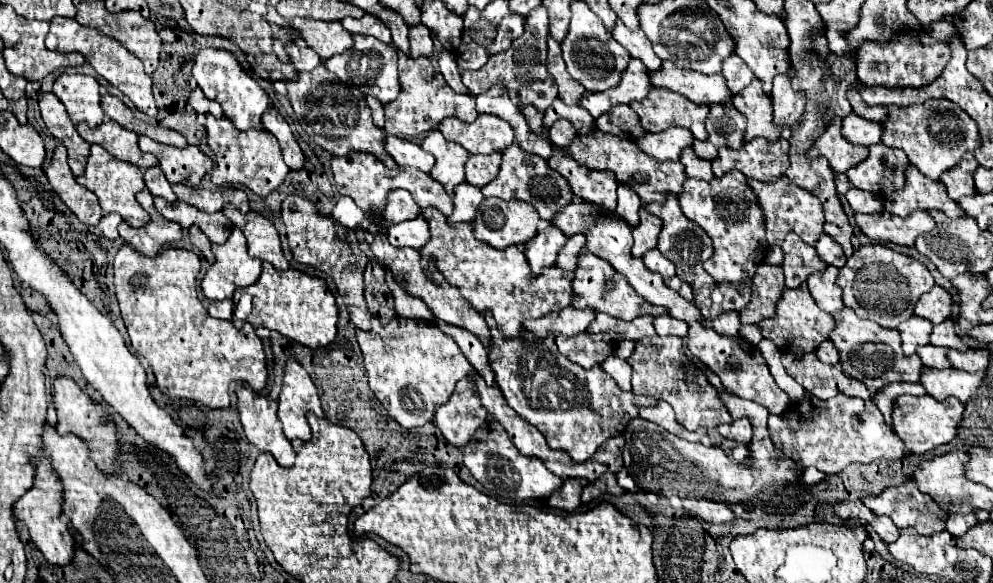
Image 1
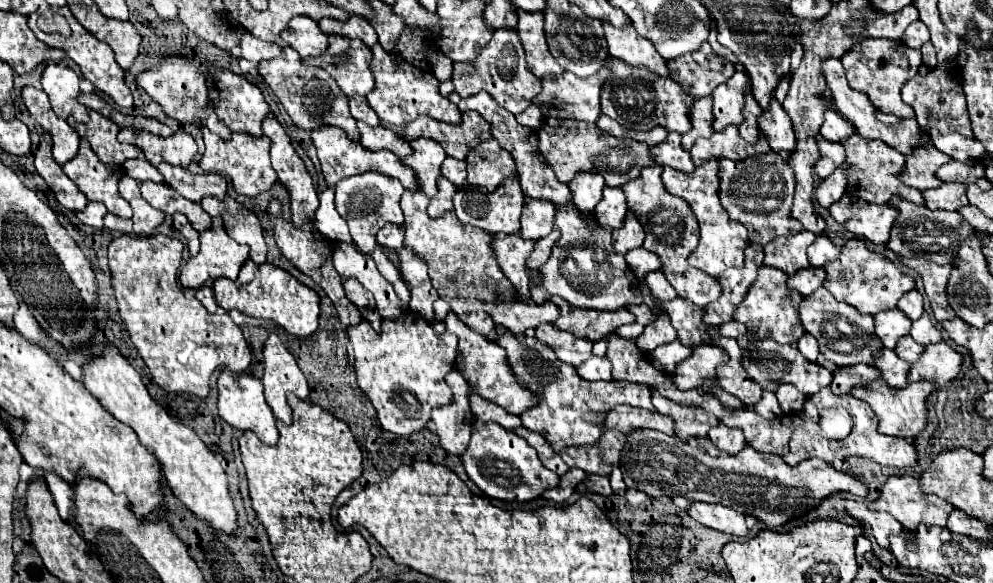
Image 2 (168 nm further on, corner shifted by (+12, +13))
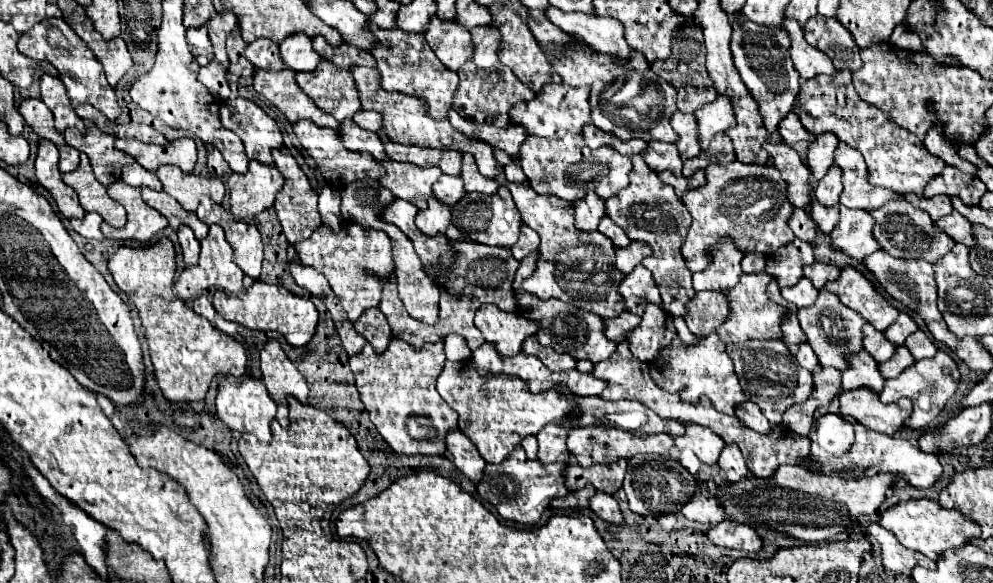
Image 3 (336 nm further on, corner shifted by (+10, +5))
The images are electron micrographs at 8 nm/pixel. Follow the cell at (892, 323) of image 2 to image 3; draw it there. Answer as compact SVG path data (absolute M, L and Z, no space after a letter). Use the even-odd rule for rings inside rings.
M871 324L863 326L863 348L873 358L877 358L877 362L885 362L887 358L891 358L895 354L895 346L891 342L887 342L883 332L875 330Z

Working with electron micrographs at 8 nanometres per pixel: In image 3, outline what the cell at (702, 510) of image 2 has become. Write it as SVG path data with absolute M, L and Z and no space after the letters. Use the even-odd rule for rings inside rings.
M721 522L707 530L707 538L717 546L735 548L735 550L743 550L743 552L759 552L763 548L759 534L747 524Z

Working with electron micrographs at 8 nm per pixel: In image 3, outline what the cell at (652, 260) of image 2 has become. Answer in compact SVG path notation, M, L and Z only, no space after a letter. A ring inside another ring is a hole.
M637 266L619 286L625 310L637 316L643 316L645 304L657 304L661 306L661 294L657 290L657 284L653 282L651 272L645 266Z

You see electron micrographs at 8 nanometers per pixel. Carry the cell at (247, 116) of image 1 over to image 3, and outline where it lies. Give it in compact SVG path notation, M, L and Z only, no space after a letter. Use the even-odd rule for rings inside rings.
M245 98L225 100L223 106L221 122L241 138L247 156L261 164L273 164L271 150L283 148L283 138L275 120Z

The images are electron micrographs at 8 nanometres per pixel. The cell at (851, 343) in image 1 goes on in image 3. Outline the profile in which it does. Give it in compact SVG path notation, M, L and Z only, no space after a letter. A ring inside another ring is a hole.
M825 288L819 290L819 298L813 306L799 310L799 322L801 322L803 332L809 338L811 348L817 352L821 366L835 366L839 370L845 370L847 362L845 362L843 354L853 354L853 352L863 350L861 348L861 338L863 338L861 328L867 324L865 318L861 314L857 314L855 310L849 310L847 306L843 306L841 300ZM817 346L823 346L823 348L817 348ZM837 350L839 350L839 354L837 354ZM837 356L839 356L839 366L837 366Z

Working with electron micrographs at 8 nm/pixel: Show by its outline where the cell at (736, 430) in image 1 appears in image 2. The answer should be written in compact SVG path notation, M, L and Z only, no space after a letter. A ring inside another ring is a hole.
M717 424L711 428L709 438L713 440L713 444L719 450L725 450L729 454L737 454L743 446L745 446L745 438L743 438L743 430L739 428L729 428L723 424Z

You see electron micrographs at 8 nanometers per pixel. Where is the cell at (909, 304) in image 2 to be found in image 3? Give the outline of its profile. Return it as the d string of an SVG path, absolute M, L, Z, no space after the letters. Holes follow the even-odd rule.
M899 314L897 320L895 320L883 334L885 334L885 338L887 338L889 342L893 342L895 346L903 346L905 338L907 338L909 334L913 334L915 330L917 330L917 324L909 318L909 314Z

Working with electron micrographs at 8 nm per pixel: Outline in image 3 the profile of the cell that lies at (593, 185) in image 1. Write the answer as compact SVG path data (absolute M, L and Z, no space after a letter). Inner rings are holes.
M589 190L581 202L575 202L573 208L577 230L597 230L601 218L605 216L605 202L593 190Z

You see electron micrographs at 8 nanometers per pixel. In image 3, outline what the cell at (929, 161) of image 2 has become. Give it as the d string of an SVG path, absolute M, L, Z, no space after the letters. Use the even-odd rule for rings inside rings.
M837 70L837 74L831 74L831 76L821 74L817 78L807 80L801 86L801 92L799 92L799 98L795 104L795 114L799 116L799 120L807 132L811 132L815 136L831 132L841 142L849 144L851 148L857 148L865 158L865 164L869 170L869 184L873 184L873 186L881 186L881 188L893 190L897 194L913 192L917 196L923 196L927 182L931 178L935 178L937 174L941 174L941 170L945 168L945 162L931 156L927 152L927 148L923 146L923 142L919 138L915 138L915 134L909 134L901 126L897 126L891 118L885 118L885 114L881 114L881 110L869 106L867 102L863 102L857 96L857 92L853 90L853 84L851 84L849 70ZM841 86L847 88L847 94L845 94L847 104L843 108L839 108L835 102L837 88L841 88Z

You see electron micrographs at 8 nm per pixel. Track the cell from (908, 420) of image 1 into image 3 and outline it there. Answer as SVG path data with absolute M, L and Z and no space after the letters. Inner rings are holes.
M861 386L857 390L841 392L841 416L851 416L865 428L871 428L875 432L897 436L903 430L903 422L911 416L911 402L907 398L901 398L893 404L883 404L873 390L867 386Z

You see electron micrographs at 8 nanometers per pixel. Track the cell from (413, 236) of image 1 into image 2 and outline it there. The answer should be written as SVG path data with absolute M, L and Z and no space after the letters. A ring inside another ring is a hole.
M385 224L377 232L377 242L387 248L401 250L403 248L403 238L405 238L405 226L395 226L395 224Z

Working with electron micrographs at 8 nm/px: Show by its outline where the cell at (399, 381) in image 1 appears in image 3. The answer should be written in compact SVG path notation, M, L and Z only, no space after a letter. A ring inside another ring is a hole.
M393 338L383 354L377 354L373 348L365 346L363 354L353 356L349 364L371 422L395 452L407 456L445 454L445 436L457 426L457 412L451 406L445 406L445 400L435 388L437 376L445 364L443 342L425 344L421 352L417 352L401 338Z

